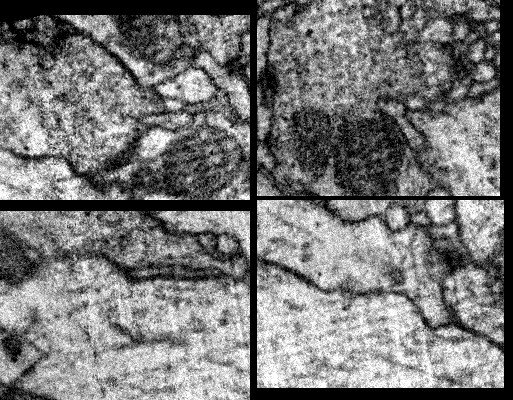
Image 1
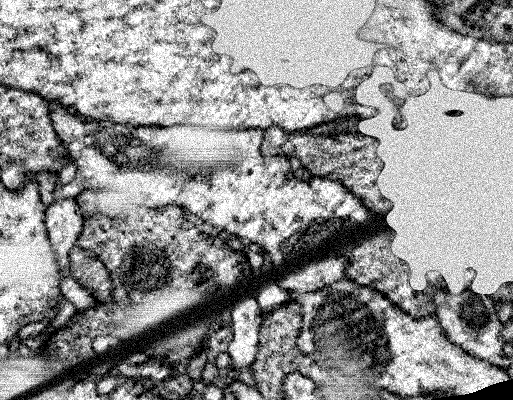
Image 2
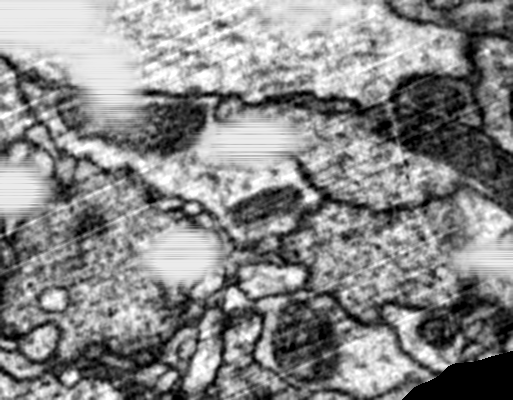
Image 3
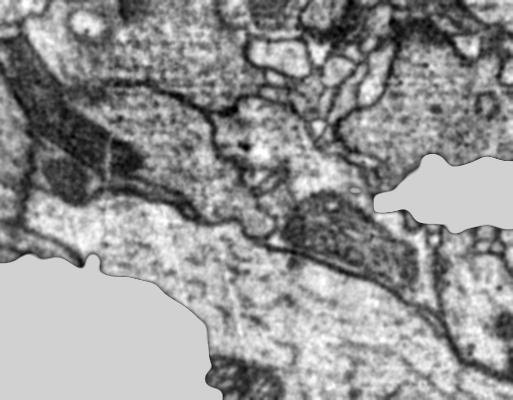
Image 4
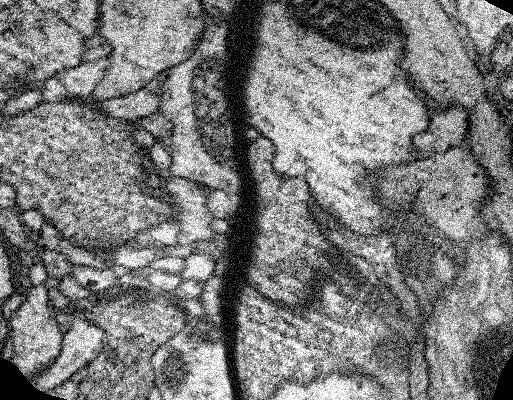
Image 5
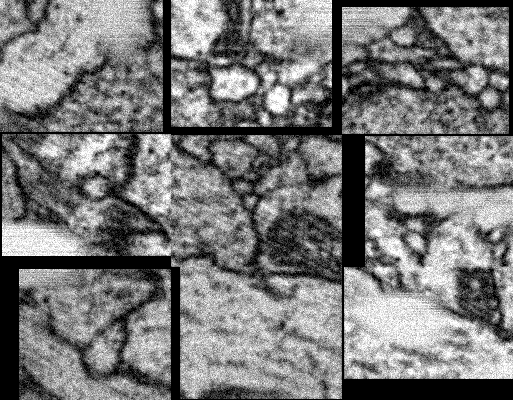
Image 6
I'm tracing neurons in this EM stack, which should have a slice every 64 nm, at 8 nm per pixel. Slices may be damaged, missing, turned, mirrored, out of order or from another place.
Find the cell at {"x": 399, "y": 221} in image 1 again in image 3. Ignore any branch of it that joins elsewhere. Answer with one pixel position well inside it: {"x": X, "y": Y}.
{"x": 64, "y": 169}

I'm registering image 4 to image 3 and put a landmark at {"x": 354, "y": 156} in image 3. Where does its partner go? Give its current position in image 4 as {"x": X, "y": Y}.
{"x": 156, "y": 141}

